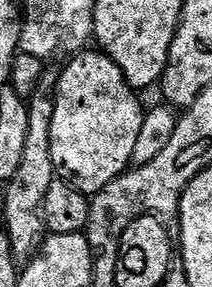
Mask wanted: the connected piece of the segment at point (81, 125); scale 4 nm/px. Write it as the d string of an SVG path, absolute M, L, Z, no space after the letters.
M87 47L66 58L67 66L59 73L59 82L55 85L53 96L53 119L49 123L49 155L53 159L56 174L62 180L77 187L82 193L94 195L105 183L118 177L131 165L133 142L137 139L137 131L141 131L141 119L144 106L139 106L136 90L121 75L121 67L113 63L98 48Z

